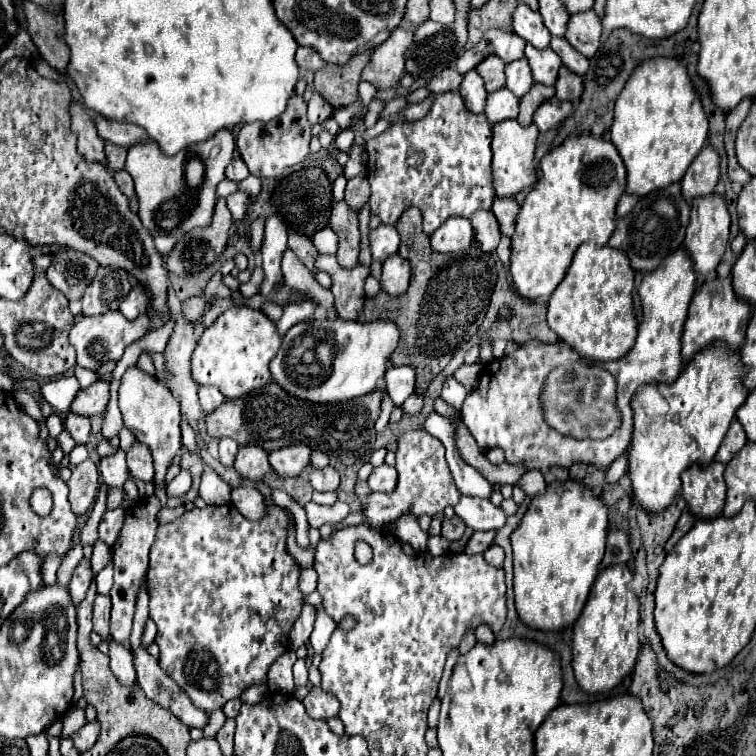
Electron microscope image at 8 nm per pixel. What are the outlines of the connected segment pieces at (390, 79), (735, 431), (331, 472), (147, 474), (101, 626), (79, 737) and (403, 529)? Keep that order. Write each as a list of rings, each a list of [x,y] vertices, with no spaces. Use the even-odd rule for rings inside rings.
[[[397,27],[391,31],[391,37],[373,51],[361,79],[373,83],[377,89],[395,87],[405,73],[405,51],[411,47],[411,41],[411,29]]]
[[[733,419],[723,443],[721,443],[721,449],[717,451],[717,461],[719,463],[727,463],[735,453],[739,453],[739,449],[743,449],[743,445],[747,443],[747,437],[745,437],[745,431],[741,427],[741,423],[737,419]]]
[[[333,467],[311,471],[309,483],[313,491],[337,491],[339,489],[339,473]]]
[[[133,443],[127,451],[127,465],[131,471],[131,477],[141,481],[153,481],[153,459],[151,451],[143,443]]]
[[[97,595],[93,603],[93,631],[99,633],[101,639],[109,639],[109,611],[111,611],[109,595]]]
[[[93,721],[93,723],[83,725],[71,739],[73,739],[73,743],[75,743],[75,749],[77,749],[79,753],[85,753],[87,749],[91,749],[91,747],[95,745],[97,735],[99,735],[99,723]]]
[[[405,513],[403,517],[399,517],[395,521],[395,531],[393,535],[401,541],[401,543],[407,543],[411,545],[415,551],[423,549],[425,547],[425,541],[427,541],[427,533],[423,533],[419,529],[419,523],[415,517],[411,517],[409,513]]]

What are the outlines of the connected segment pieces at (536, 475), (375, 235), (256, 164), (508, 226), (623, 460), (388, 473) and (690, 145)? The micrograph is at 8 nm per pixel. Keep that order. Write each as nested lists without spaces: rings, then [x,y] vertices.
[[[531,469],[523,475],[523,479],[519,481],[521,489],[527,493],[527,495],[535,495],[535,493],[541,493],[545,489],[545,479],[541,475],[541,471],[537,469]]]
[[[379,225],[369,231],[369,251],[375,261],[383,263],[399,249],[399,233],[391,225]]]
[[[293,95],[287,103],[283,115],[269,123],[247,123],[237,135],[237,149],[241,159],[245,161],[251,175],[259,179],[275,179],[285,173],[285,169],[303,163],[309,155],[309,139],[311,139],[311,125],[307,121],[307,105],[303,97]]]
[[[513,197],[507,199],[495,199],[491,211],[495,213],[499,225],[501,225],[501,233],[511,237],[515,233],[515,217],[519,213],[519,205]]]
[[[628,450],[618,457],[608,468],[606,479],[608,483],[617,483],[628,469]]]
[[[381,465],[377,467],[371,475],[369,475],[369,489],[375,493],[375,491],[385,491],[385,493],[391,493],[395,489],[395,483],[397,483],[397,471],[395,467],[389,467],[389,465]]]
[[[675,57],[647,59],[631,73],[627,85],[617,97],[615,117],[611,125],[611,141],[619,149],[627,167],[627,193],[647,195],[655,189],[663,189],[675,181],[681,181],[693,157],[703,149],[707,141],[707,115],[701,105],[701,97],[687,73],[687,67]]]

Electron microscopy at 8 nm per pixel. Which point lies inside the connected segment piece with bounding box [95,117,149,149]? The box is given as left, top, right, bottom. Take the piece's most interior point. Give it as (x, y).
(120, 134)

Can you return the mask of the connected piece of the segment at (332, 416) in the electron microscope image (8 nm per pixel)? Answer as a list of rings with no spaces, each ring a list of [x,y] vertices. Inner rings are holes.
[[[277,383],[253,391],[247,397],[225,401],[207,419],[207,433],[211,437],[231,437],[239,445],[257,445],[271,453],[275,449],[307,443],[313,451],[327,453],[343,465],[353,465],[365,459],[375,443],[375,421],[381,415],[383,391],[373,391],[363,397],[345,403],[311,403],[299,397],[291,397]]]

